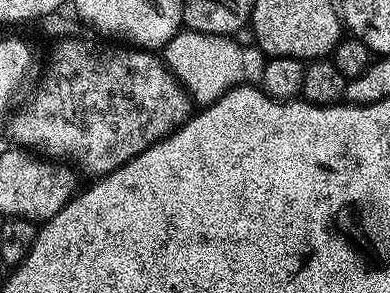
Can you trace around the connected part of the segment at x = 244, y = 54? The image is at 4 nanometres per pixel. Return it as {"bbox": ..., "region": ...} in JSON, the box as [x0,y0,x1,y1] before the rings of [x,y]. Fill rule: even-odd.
{"bbox":[164,28,265,106],"region":[[[185,28],[176,33],[174,39],[170,39],[170,43],[164,46],[164,64],[180,80],[180,84],[197,106],[212,105],[219,97],[239,85],[259,82],[264,70],[265,54],[251,44],[240,46],[236,40],[237,38],[232,35],[223,37]]]}

